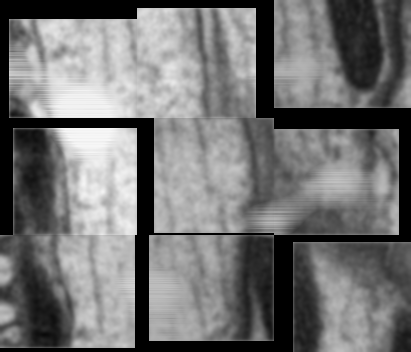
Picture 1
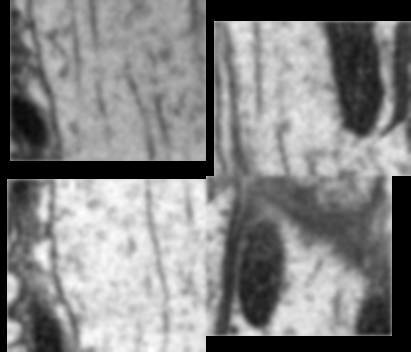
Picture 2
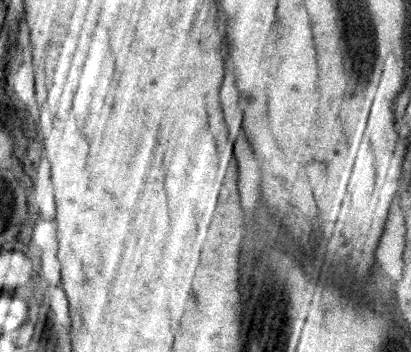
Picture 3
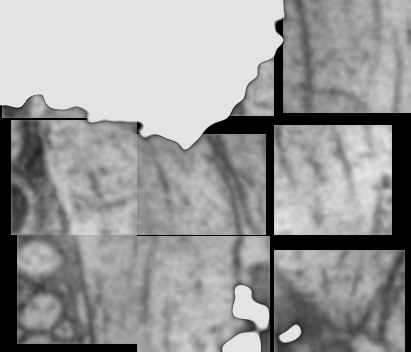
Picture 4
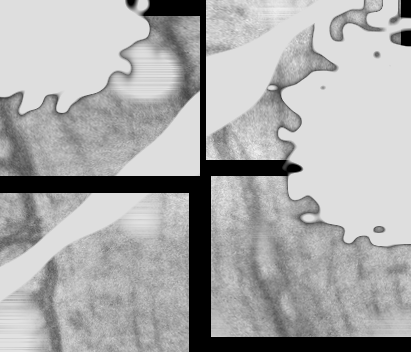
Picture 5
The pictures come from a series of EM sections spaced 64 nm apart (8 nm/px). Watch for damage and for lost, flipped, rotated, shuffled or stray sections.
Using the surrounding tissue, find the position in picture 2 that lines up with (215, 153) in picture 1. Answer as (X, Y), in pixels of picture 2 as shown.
(199, 155)

